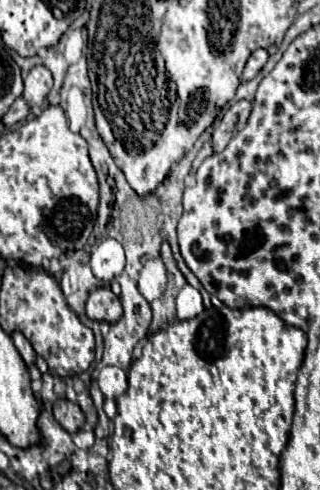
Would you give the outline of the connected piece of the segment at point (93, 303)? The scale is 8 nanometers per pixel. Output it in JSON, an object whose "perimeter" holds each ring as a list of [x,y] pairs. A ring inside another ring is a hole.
{"perimeter":[[[97,287],[87,299],[87,317],[113,323],[121,317],[121,301],[109,287]]]}

